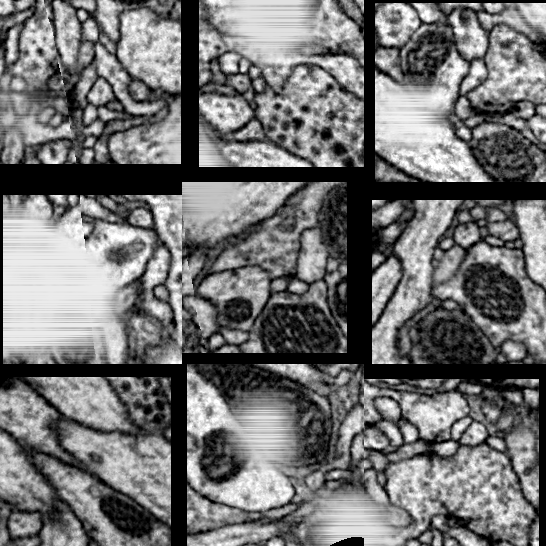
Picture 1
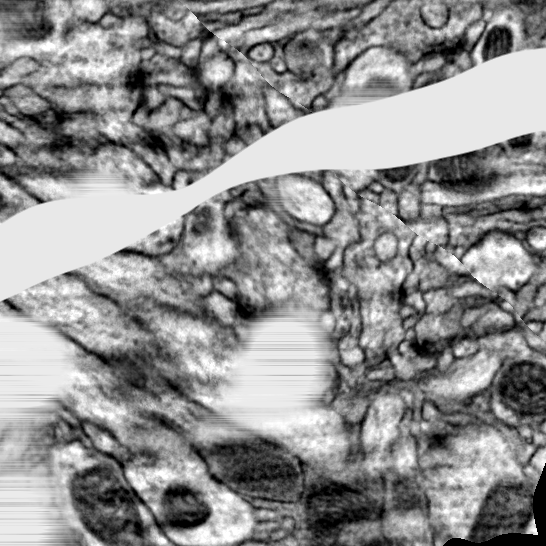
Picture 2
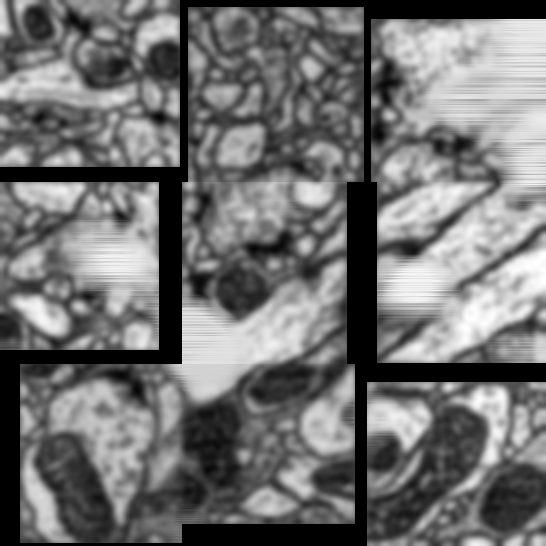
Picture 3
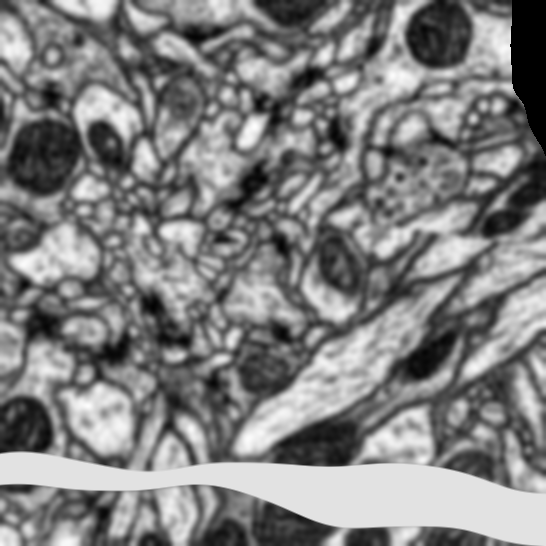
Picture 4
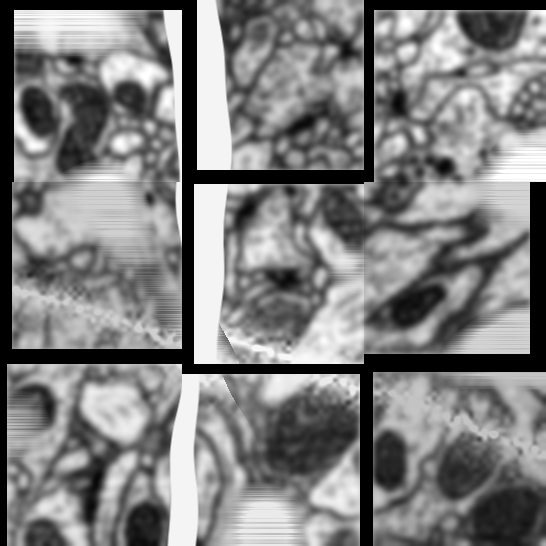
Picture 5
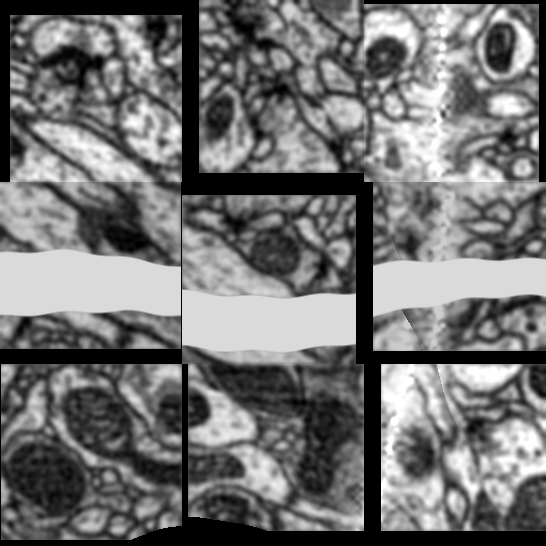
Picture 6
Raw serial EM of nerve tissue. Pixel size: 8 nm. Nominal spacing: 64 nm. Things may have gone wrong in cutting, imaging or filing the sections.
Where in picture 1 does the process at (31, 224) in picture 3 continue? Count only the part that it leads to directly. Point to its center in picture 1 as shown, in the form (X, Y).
(138, 91)

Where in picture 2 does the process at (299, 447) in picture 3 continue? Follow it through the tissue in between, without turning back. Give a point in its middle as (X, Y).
(264, 529)

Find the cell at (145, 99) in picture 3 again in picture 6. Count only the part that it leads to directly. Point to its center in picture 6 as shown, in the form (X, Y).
(393, 107)

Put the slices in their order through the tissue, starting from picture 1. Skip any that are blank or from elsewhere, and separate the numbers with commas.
1, 5, 4, 6, 2, 3

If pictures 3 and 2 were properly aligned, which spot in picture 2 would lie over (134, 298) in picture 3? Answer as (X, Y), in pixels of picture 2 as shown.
(391, 367)

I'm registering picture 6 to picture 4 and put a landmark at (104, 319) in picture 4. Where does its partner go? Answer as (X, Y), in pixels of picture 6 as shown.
(462, 243)

